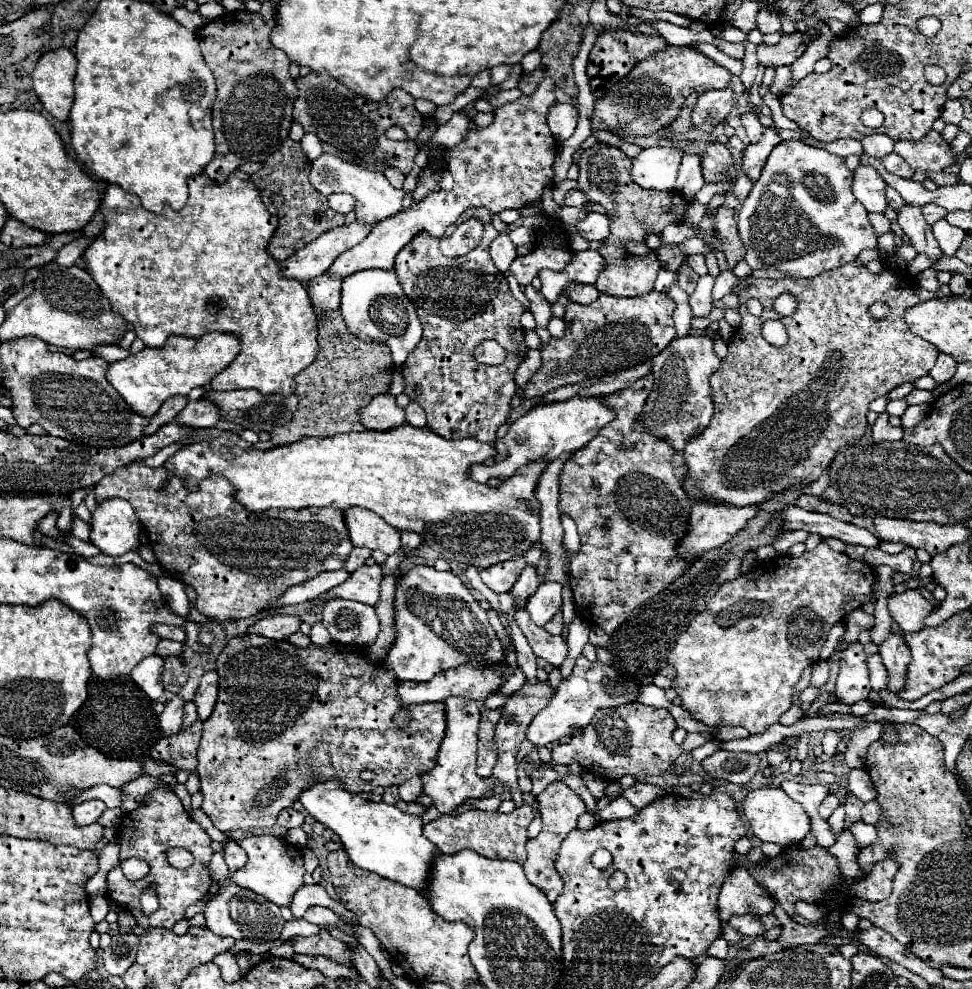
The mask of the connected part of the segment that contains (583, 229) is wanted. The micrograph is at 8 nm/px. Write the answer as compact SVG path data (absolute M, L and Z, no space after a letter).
M590 213L584 221L580 221L576 227L570 225L568 235L574 233L574 229L588 241L604 241L610 235L610 219L604 213Z

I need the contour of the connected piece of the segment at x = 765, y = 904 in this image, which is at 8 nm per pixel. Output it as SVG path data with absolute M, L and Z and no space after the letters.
M736 867L722 885L718 911L724 923L728 923L728 919L734 915L746 913L754 917L764 917L774 911L774 899L766 893L762 885L754 881L754 877L744 867Z

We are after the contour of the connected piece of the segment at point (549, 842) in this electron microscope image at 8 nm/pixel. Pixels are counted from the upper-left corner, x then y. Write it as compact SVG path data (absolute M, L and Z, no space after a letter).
M554 781L550 783L538 797L536 797L538 805L540 805L540 813L542 813L542 833L534 839L530 839L526 843L526 851L528 851L528 859L524 863L524 873L528 877L528 881L532 885L536 885L546 897L550 903L556 901L556 897L560 895L560 887L562 887L562 881L560 881L560 875L556 875L556 869L552 869L552 861L562 845L562 841L566 839L566 835L570 831L576 829L576 819L586 813L586 807L582 803L582 799L562 781Z

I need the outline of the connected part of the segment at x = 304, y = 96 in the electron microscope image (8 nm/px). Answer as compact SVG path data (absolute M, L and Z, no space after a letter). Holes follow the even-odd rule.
M308 73L296 79L300 95L294 105L294 119L308 131L314 133L320 141L334 145L346 155L354 155L354 161L368 165L368 161L382 161L388 167L400 169L404 175L410 173L418 147L414 143L416 135L422 129L424 117L414 109L414 99L404 89L392 89L392 93L382 101L368 101L352 93L346 85L336 81L328 73ZM392 125L398 125L406 131L408 141L390 141L384 131Z

